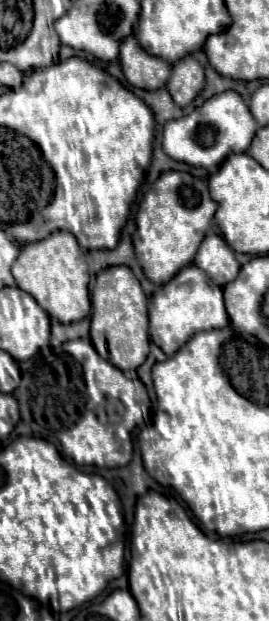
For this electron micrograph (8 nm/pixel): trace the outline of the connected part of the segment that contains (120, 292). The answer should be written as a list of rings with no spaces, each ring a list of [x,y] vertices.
[[[128,266],[106,268],[91,293],[90,338],[102,358],[120,370],[136,370],[148,354],[148,310],[140,282]]]

